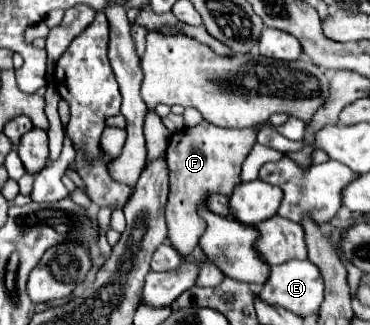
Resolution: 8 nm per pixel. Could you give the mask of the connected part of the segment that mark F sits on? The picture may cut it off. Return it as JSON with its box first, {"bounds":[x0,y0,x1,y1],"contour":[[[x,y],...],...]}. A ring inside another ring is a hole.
{"bounds":[166,121,256,257],"contour":[[[208,121],[198,123],[196,127],[184,129],[170,137],[166,151],[166,163],[170,171],[170,195],[166,203],[166,225],[168,241],[180,253],[188,257],[198,247],[198,241],[206,229],[206,221],[198,215],[198,209],[206,205],[206,199],[212,193],[230,195],[234,187],[242,181],[240,167],[246,155],[256,143],[256,129],[226,129],[214,127]]]}

